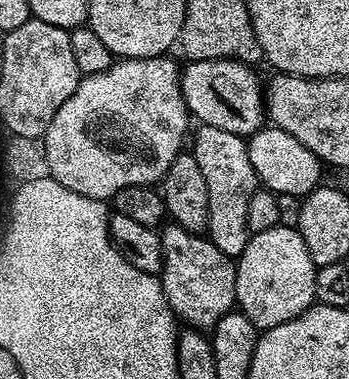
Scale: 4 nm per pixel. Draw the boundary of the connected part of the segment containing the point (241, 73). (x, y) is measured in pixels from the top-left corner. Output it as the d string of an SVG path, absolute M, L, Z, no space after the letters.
M229 59L187 61L179 74L181 95L187 104L187 112L196 117L199 125L217 127L217 131L233 131L244 139L265 125L265 85L249 65Z

